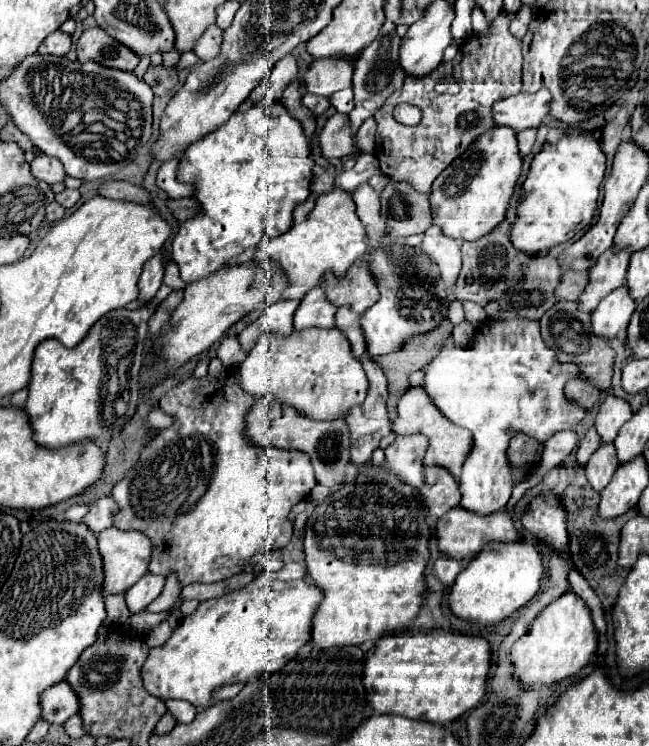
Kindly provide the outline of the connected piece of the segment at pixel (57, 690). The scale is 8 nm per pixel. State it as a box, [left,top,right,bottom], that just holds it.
[42,681,80,725]

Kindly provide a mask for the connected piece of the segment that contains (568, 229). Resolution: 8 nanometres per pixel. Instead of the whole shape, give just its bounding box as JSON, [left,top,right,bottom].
[512,131,606,255]

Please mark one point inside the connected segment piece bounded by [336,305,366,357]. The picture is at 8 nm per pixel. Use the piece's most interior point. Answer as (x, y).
(346, 319)

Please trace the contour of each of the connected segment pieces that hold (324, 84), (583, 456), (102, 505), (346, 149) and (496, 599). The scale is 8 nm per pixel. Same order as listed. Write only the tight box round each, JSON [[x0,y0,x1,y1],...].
[[304,57,354,97],[576,427,600,465],[82,497,116,533],[320,113,354,159],[448,539,544,625]]

